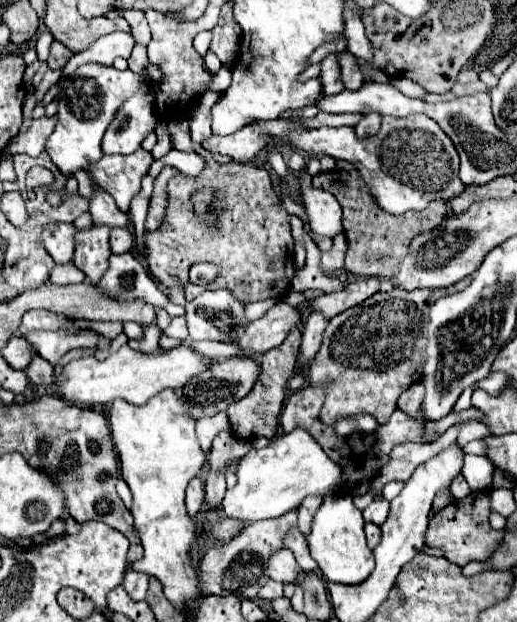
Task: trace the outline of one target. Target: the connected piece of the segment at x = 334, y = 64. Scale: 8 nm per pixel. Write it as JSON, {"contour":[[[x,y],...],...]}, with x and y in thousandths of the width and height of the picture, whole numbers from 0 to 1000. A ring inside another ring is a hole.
{"contour":[[[640,84],[621,96],[621,135],[629,151],[656,151],[663,145],[656,119],[656,84]]]}

